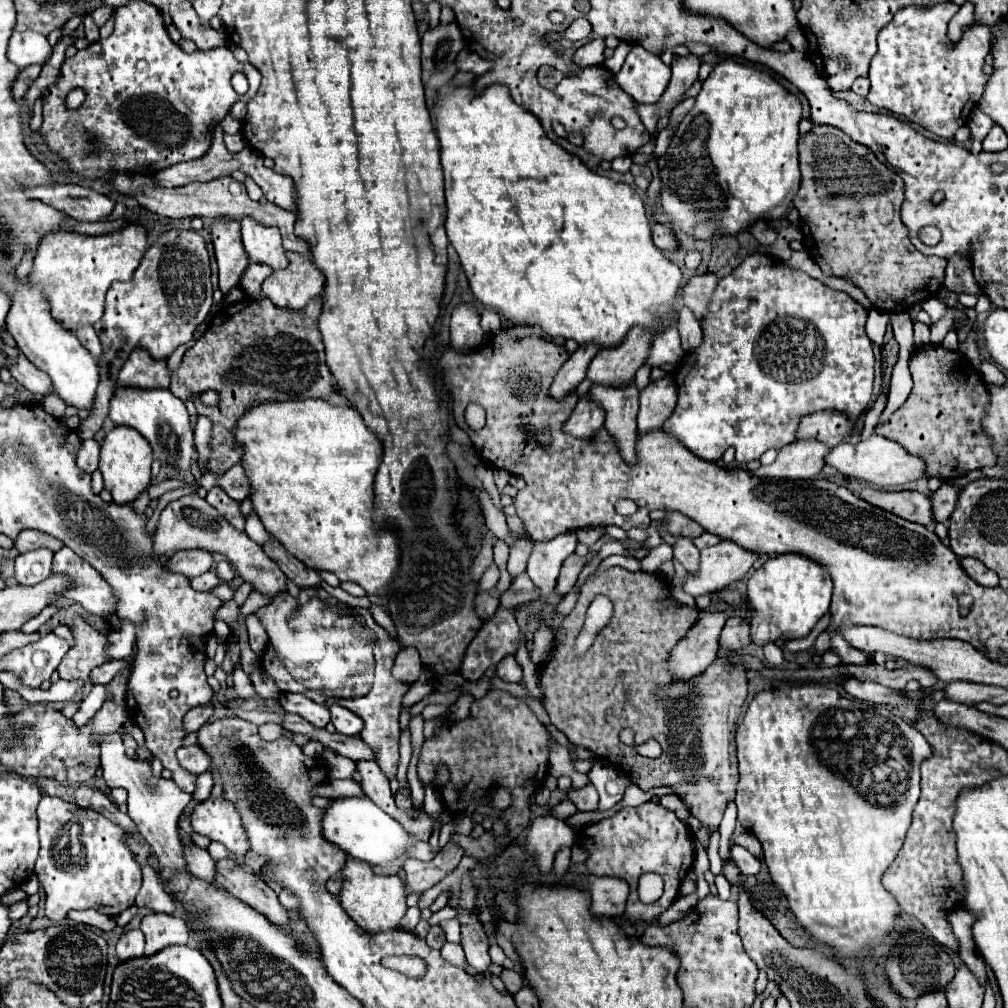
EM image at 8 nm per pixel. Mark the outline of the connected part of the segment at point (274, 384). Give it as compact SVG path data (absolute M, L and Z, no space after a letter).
M322 297L312 299L304 309L282 309L276 307L272 301L264 299L262 303L244 299L232 305L224 305L208 323L208 331L184 353L182 365L172 375L170 391L186 401L190 395L196 395L206 389L214 389L220 393L218 407L206 407L198 399L194 399L196 413L210 417L214 423L214 455L210 457L210 467L206 471L224 473L232 465L242 459L242 447L236 443L232 429L236 427L238 419L250 411L254 405L272 403L272 401L302 401L302 399L326 399L328 395L336 393L336 381L326 365L324 357L324 343L318 331L318 317L322 313Z

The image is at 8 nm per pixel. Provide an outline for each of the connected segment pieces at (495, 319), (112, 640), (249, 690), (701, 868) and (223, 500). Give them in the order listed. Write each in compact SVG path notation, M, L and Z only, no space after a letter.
M488 309L482 313L480 325L482 325L482 329L484 329L488 335L496 335L496 333L502 329L500 315L498 315L496 311L488 311Z
M120 619L120 629L108 635L108 651L112 659L128 659L136 645L138 625L128 619Z
M241 661L235 670L232 672L234 689L239 698L246 699L249 697L258 696L257 692L254 689L248 675L242 670Z
M696 841L694 845L696 845L696 861L694 861L694 871L696 871L698 879L702 879L702 877L704 877L704 873L706 873L706 869L710 867L710 865L708 865L708 855L706 855L706 849L704 849L698 841Z
M214 487L212 491L208 491L206 501L230 523L234 525L238 531L244 531L244 515L240 511L240 503L230 499L220 487Z

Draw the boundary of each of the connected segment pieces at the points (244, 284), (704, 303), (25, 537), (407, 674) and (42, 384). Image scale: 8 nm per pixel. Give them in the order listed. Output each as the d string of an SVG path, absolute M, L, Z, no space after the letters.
M250 261L244 275L242 275L242 281L240 281L240 287L244 289L246 295L254 295L254 293L260 293L260 285L262 281L272 275L272 267L270 265L264 265L264 263L256 263L256 261Z
M706 273L706 275L692 277L684 285L684 289L682 289L684 303L696 315L698 321L702 321L708 315L708 307L710 307L710 301L714 297L716 285L718 285L718 281L716 281L714 273Z
M26 529L26 531L22 531L22 533L18 535L14 547L16 547L20 553L24 553L24 551L34 551L34 549L40 549L40 547L50 549L50 551L56 553L56 551L60 551L60 549L64 547L64 543L58 541L56 537L50 537L50 535L42 533L42 531Z
M400 647L400 653L396 657L396 663L394 663L394 677L400 679L400 681L406 681L406 683L414 683L420 675L420 653L414 649L414 647Z
M18 355L16 361L8 359L8 361L6 361L6 367L12 371L12 377L14 377L16 381L20 381L30 393L42 395L42 397L50 395L52 379L50 379L44 371L40 371L38 367L34 367L24 355Z

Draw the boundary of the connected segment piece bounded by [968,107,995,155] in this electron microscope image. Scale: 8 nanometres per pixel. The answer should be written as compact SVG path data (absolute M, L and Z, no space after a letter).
M978 107L970 113L970 121L968 121L968 127L972 129L974 133L974 139L972 139L972 147L970 151L974 151L974 155L978 155L982 151L982 139L988 135L991 130L991 126L994 126L994 121L984 113L980 111Z

